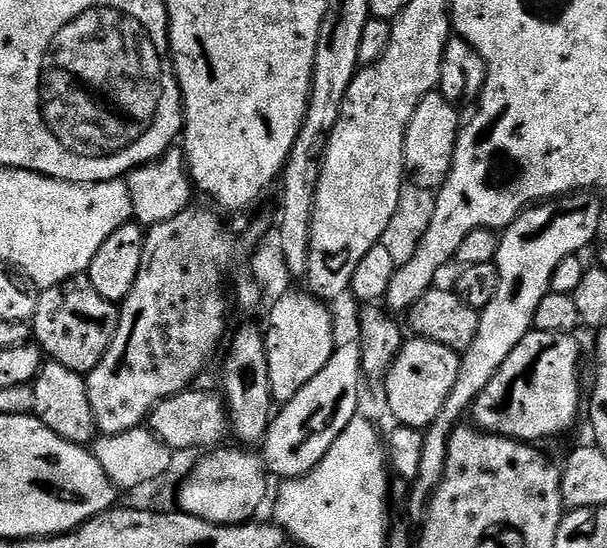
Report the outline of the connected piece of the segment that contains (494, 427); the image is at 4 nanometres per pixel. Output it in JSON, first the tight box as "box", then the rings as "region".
{"box":[470,329,582,444],"region":[[[533,329],[506,356],[506,364],[498,368],[494,380],[476,397],[470,418],[481,431],[500,434],[504,438],[516,438],[529,444],[539,443],[539,438],[552,438],[564,434],[582,414],[582,394],[580,398],[580,342],[572,334],[562,332],[542,332]]]}

